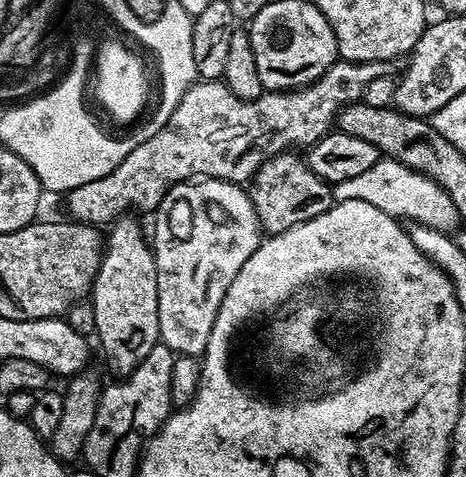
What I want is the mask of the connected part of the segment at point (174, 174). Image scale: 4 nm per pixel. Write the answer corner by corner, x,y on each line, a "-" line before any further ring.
340,59
334,65
330,65
330,69
326,69
326,73
322,73
322,77
318,77
314,82
308,83
304,87
297,87
291,91
265,91
264,94
256,100
240,100
223,81
197,81
189,87
188,92
182,97
182,101
178,101
174,113
170,113
170,115
161,122
158,130
154,132
153,135
145,135
143,139
139,140
139,142
130,149
130,153
126,153
124,160
110,173
106,173
106,177
98,177
98,181
86,181
86,185
78,185
78,189
70,189
67,191
68,211
72,214
69,216
78,223
91,223
93,225
101,225
100,223
104,223
103,225
108,225
121,217
127,216
129,212
155,212
166,197
166,193
176,183
187,183
195,180
197,177
203,177
206,179
221,179
227,183
247,184
255,177
257,169
259,169
267,159
272,159
275,155
285,154
289,149
300,149
296,147
301,147
301,149
307,148
309,145
319,141
323,135
327,135
329,131
333,130
334,124
337,122
340,112
344,110
344,108
350,106
352,103
359,103
363,100
366,85
371,85
378,77
386,77
387,75
395,76
397,74
396,66
398,66
398,63
395,59
358,61
357,63
349,59

